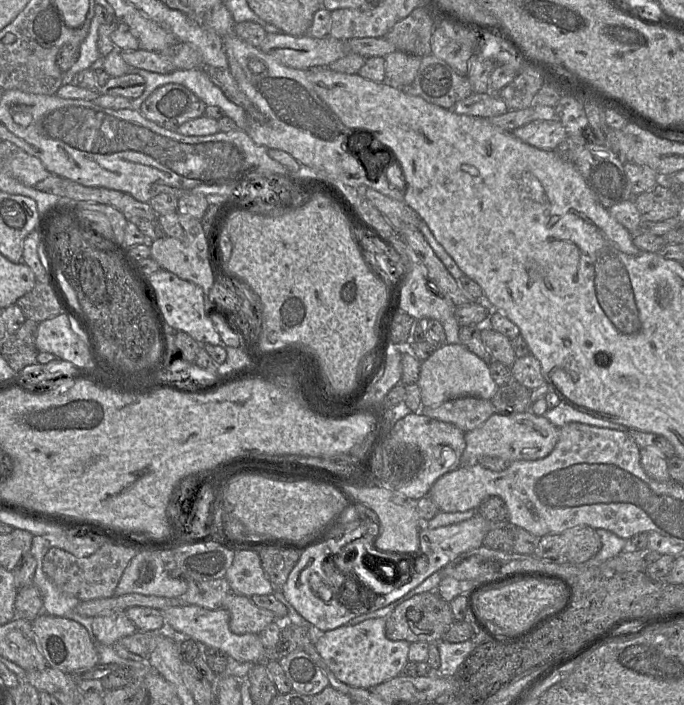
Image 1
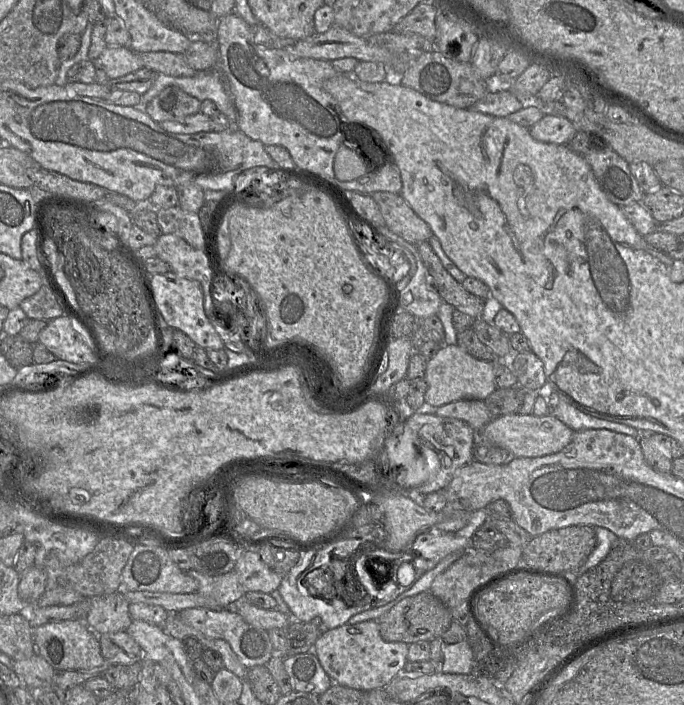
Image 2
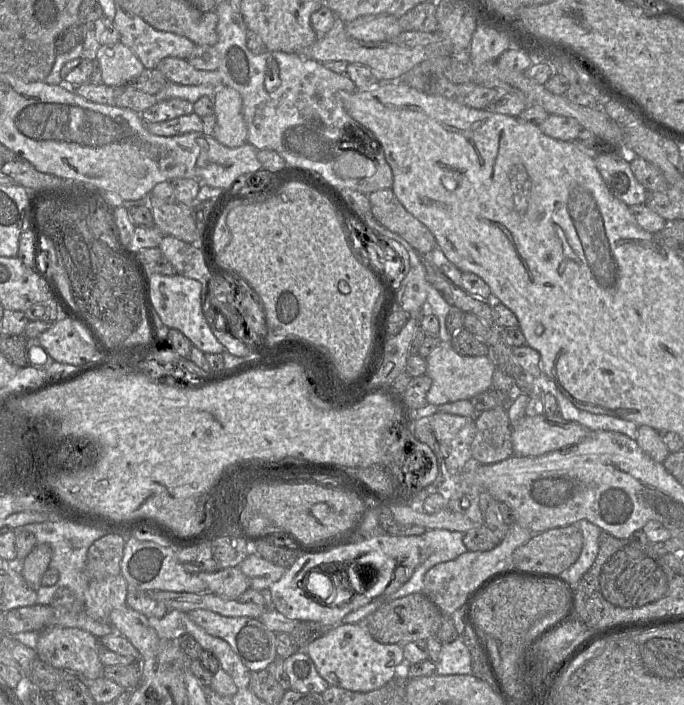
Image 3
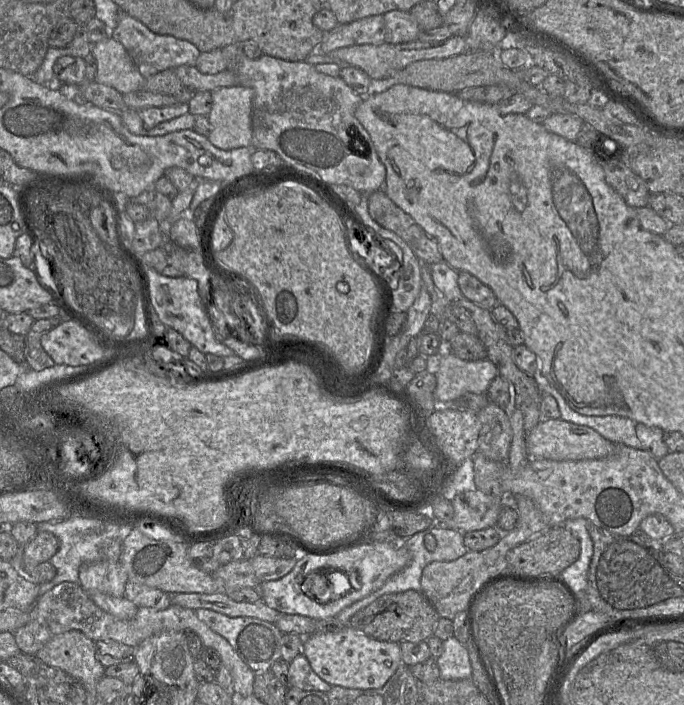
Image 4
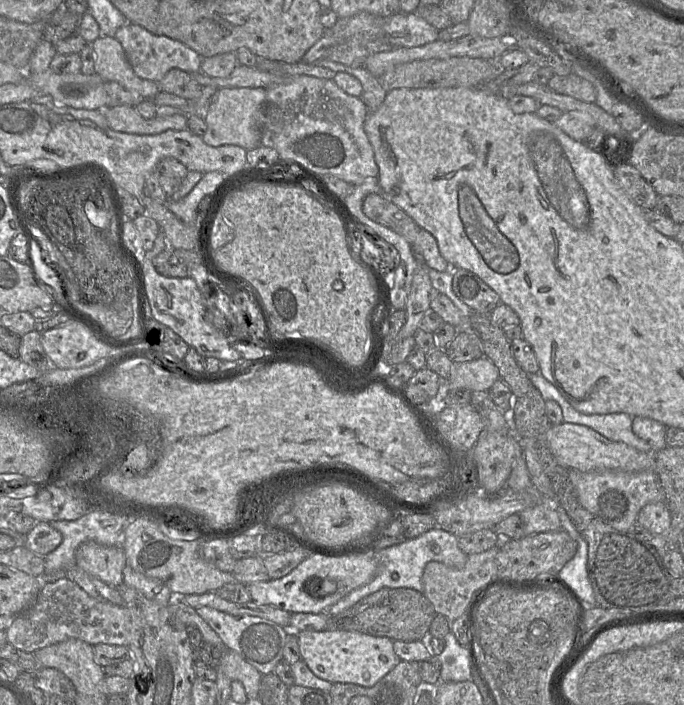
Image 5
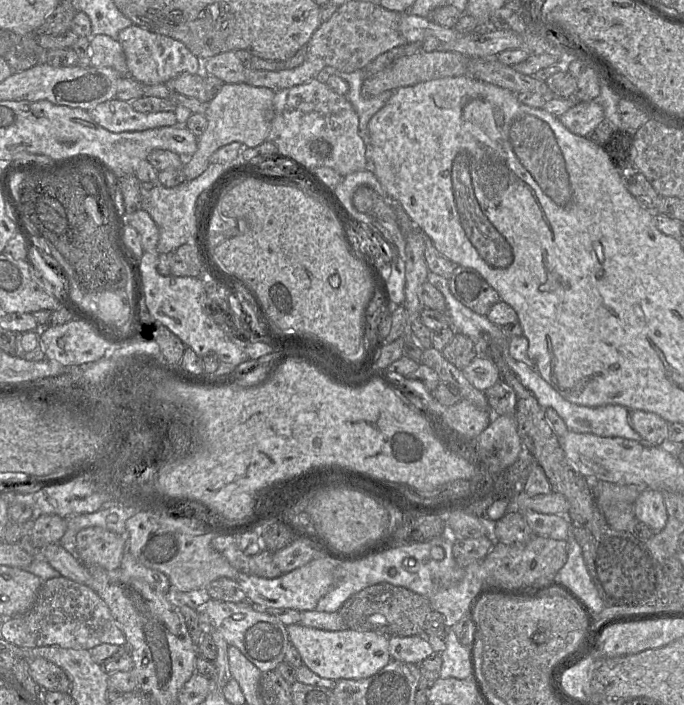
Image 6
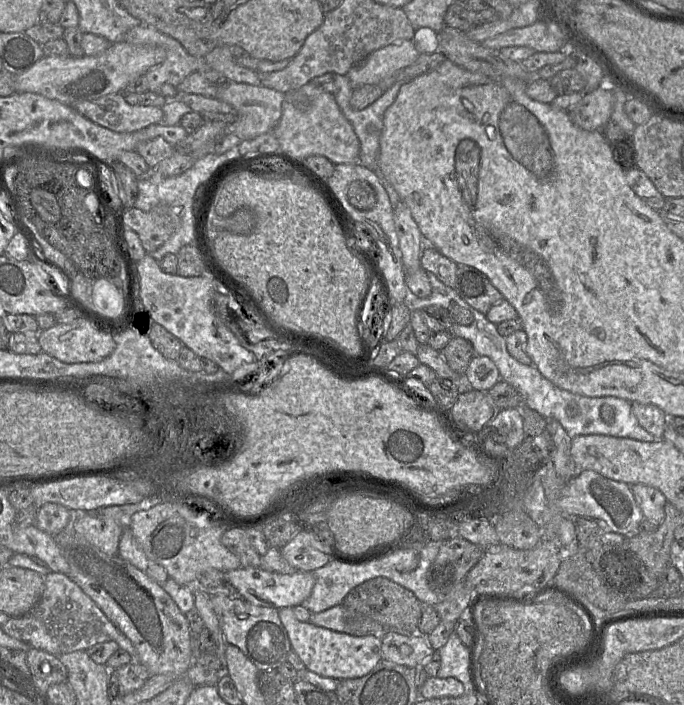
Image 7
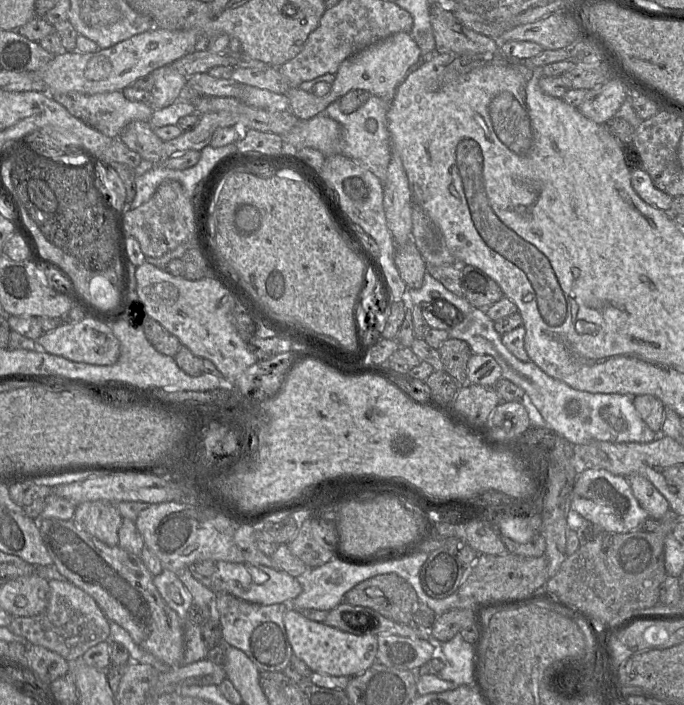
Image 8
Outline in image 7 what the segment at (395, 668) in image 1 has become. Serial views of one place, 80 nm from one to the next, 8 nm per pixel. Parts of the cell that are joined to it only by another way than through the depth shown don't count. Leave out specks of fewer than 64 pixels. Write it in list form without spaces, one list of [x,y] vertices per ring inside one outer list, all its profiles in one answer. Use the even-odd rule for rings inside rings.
[[[292,607],[279,608],[279,618],[288,634],[291,649],[306,668],[320,676],[337,680],[361,678],[370,673],[382,660],[381,637],[375,635],[352,636],[311,622],[298,620]]]

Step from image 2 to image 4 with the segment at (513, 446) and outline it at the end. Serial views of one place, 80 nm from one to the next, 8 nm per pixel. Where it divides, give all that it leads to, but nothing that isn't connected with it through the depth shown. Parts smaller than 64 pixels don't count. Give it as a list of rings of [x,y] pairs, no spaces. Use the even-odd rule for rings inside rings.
[[[542,419],[525,438],[526,450],[531,459],[579,461],[601,459],[613,453],[614,444],[594,429],[559,419]]]

